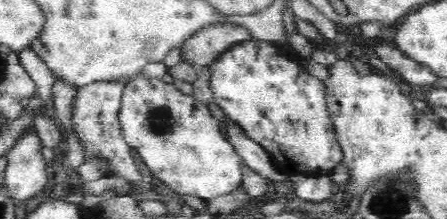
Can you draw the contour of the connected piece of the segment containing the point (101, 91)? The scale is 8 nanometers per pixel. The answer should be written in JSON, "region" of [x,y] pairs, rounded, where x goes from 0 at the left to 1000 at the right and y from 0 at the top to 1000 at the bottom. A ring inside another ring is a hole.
{"region":[[[277,361],[235,365],[174,397],[166,571],[183,653],[192,667],[192,703],[204,703],[204,694],[228,703],[230,726],[244,735],[257,772],[257,804],[306,836],[315,822],[318,799],[300,749],[293,680],[284,671],[284,653],[271,626],[266,553],[262,553],[277,379]]]}

